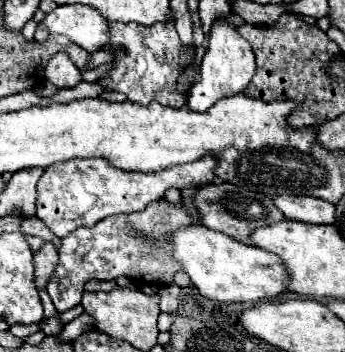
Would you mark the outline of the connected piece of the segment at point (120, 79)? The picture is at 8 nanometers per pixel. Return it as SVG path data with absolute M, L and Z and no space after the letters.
M163 21L151 27L139 23L109 23L109 43L103 45L103 51L113 53L113 69L107 71L99 83L107 91L119 91L127 95L131 103L147 105L159 101L169 107L183 107L187 91L191 87L195 67L195 45L185 47L175 31L175 23Z

